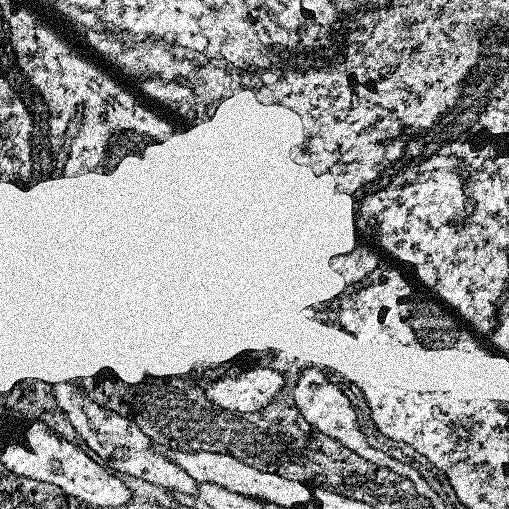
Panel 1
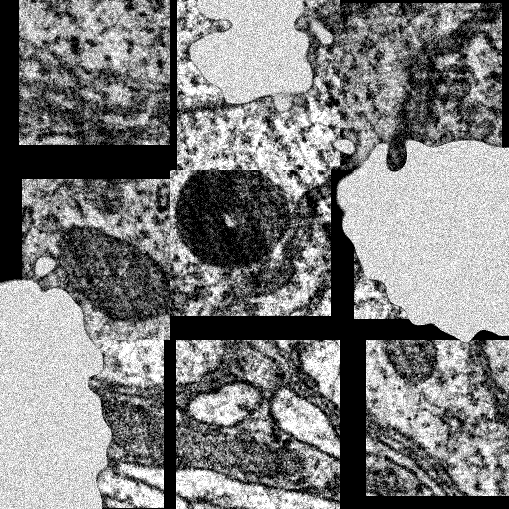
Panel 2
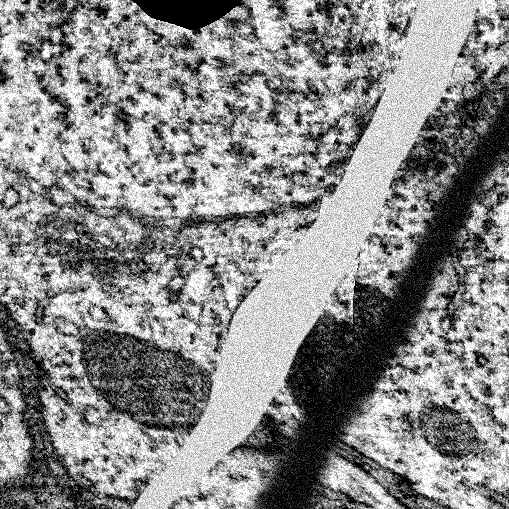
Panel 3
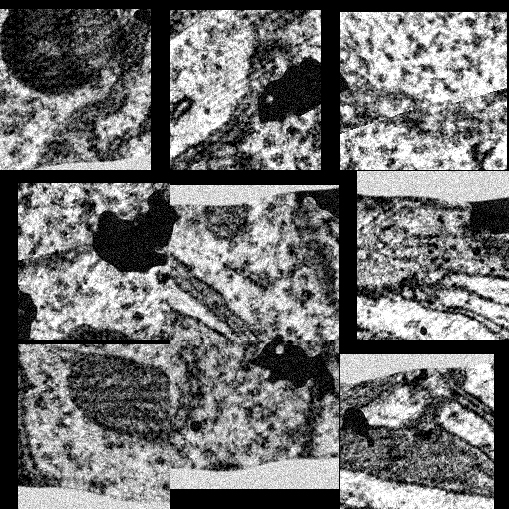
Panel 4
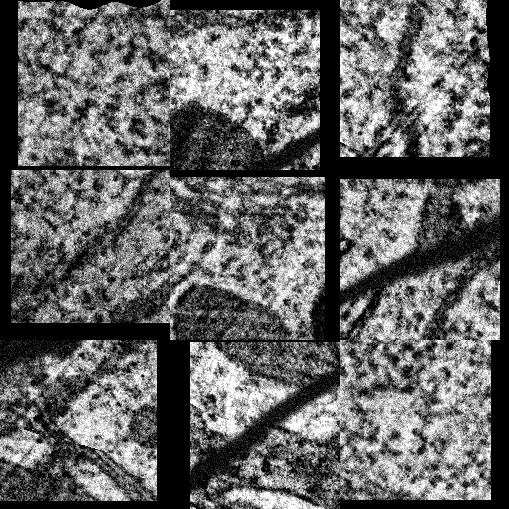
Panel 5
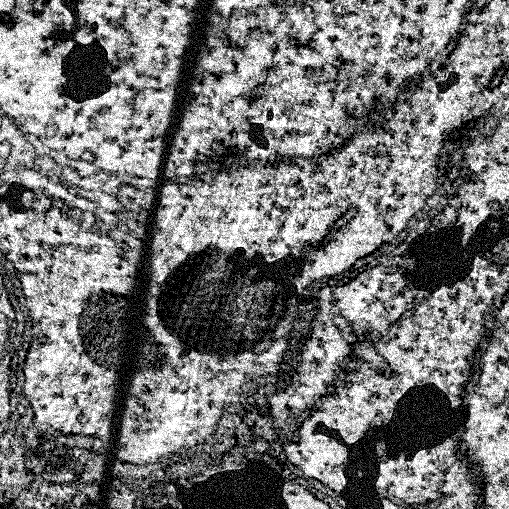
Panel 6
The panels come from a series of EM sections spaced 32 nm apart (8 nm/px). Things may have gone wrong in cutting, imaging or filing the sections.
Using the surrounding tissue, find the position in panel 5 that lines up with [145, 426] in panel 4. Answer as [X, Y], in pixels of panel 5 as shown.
[281, 365]

